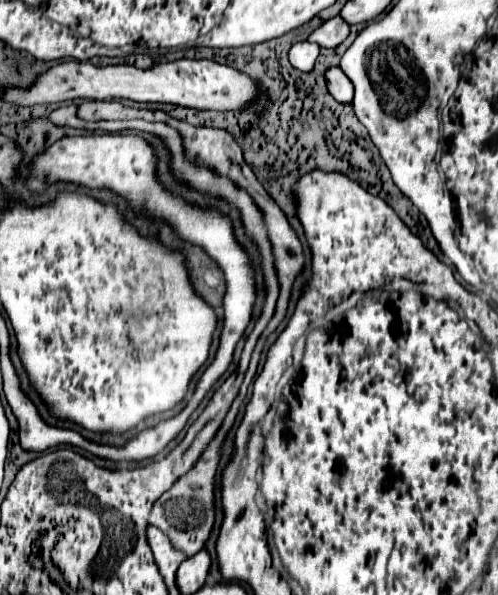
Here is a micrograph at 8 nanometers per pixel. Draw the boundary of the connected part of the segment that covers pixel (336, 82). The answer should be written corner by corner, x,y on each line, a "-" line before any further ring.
333,66
325,72
325,80
327,80
327,88
331,92
331,96
337,102
351,102
353,100
353,84
351,80
343,74
343,70
339,66

